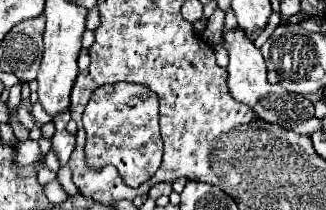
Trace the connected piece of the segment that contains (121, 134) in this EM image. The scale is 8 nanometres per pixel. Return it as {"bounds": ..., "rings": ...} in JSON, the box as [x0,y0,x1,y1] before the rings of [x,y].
{"bounds":[84,82,162,188],"rings":[[[124,82],[124,84],[102,86],[102,88],[98,88],[98,90],[96,90],[96,94],[90,98],[90,102],[88,102],[86,110],[84,110],[84,118],[90,118],[90,112],[104,112],[104,114],[98,118],[100,122],[92,122],[92,130],[90,130],[90,132],[88,132],[88,128],[86,128],[86,134],[96,134],[96,142],[112,142],[112,166],[120,168],[122,180],[132,188],[138,188],[142,182],[150,180],[150,178],[152,178],[152,174],[160,168],[160,160],[162,160],[162,138],[160,138],[160,130],[158,130],[158,98],[156,98],[156,94],[154,94],[150,88],[140,86],[140,84],[126,84],[126,82]]]}

